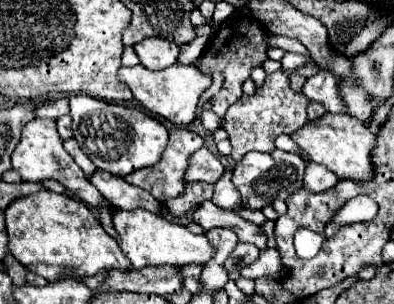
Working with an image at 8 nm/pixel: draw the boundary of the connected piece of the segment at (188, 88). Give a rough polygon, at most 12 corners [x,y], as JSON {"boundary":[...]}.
{"boundary":[[195,65],[149,71],[121,67],[119,79],[151,113],[173,125],[197,117],[211,85]]}

